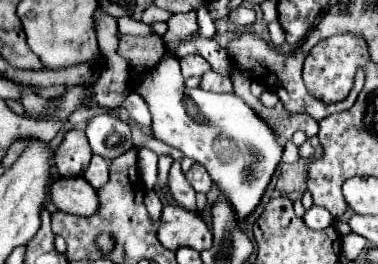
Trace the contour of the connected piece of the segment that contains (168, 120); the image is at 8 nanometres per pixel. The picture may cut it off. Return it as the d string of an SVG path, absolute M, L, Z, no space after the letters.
M164 54L154 68L146 70L134 86L134 92L138 92L150 108L154 138L202 164L226 200L230 200L238 218L244 220L260 202L280 162L282 146L276 142L272 128L236 94L186 88L180 64L172 54Z

